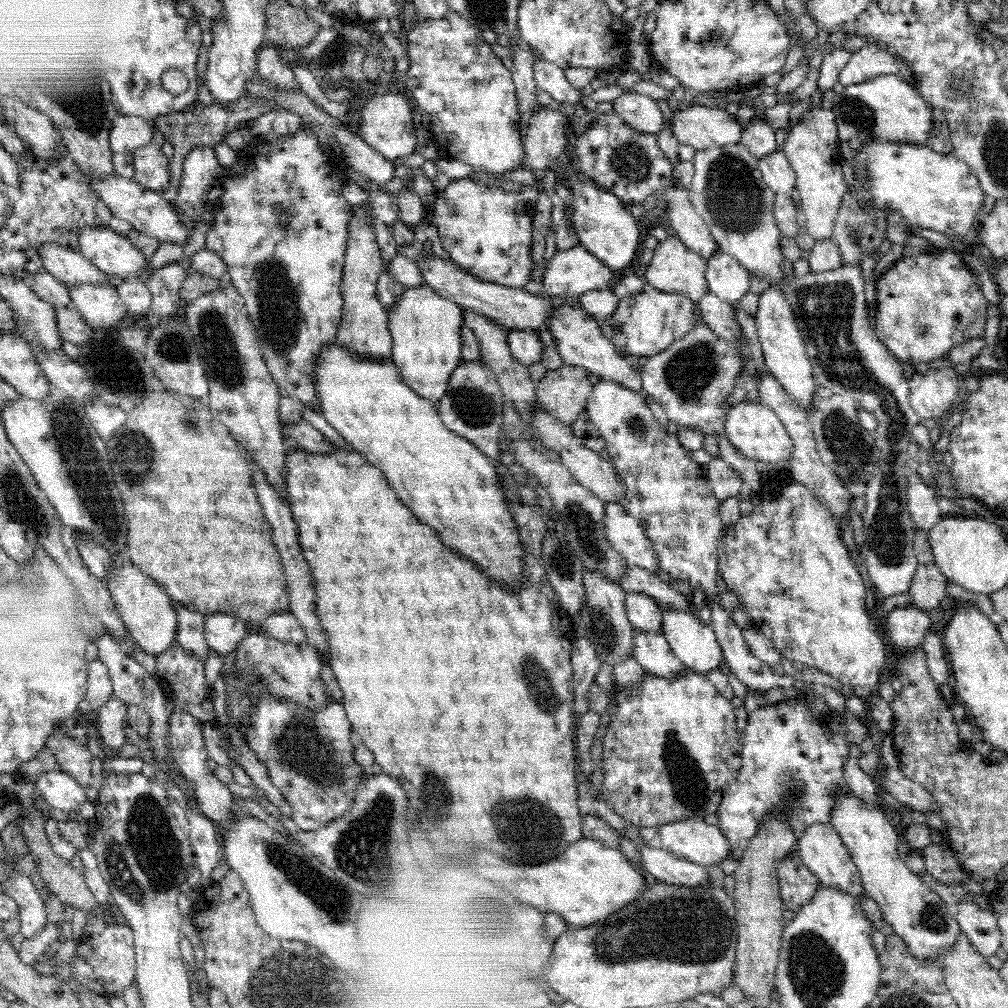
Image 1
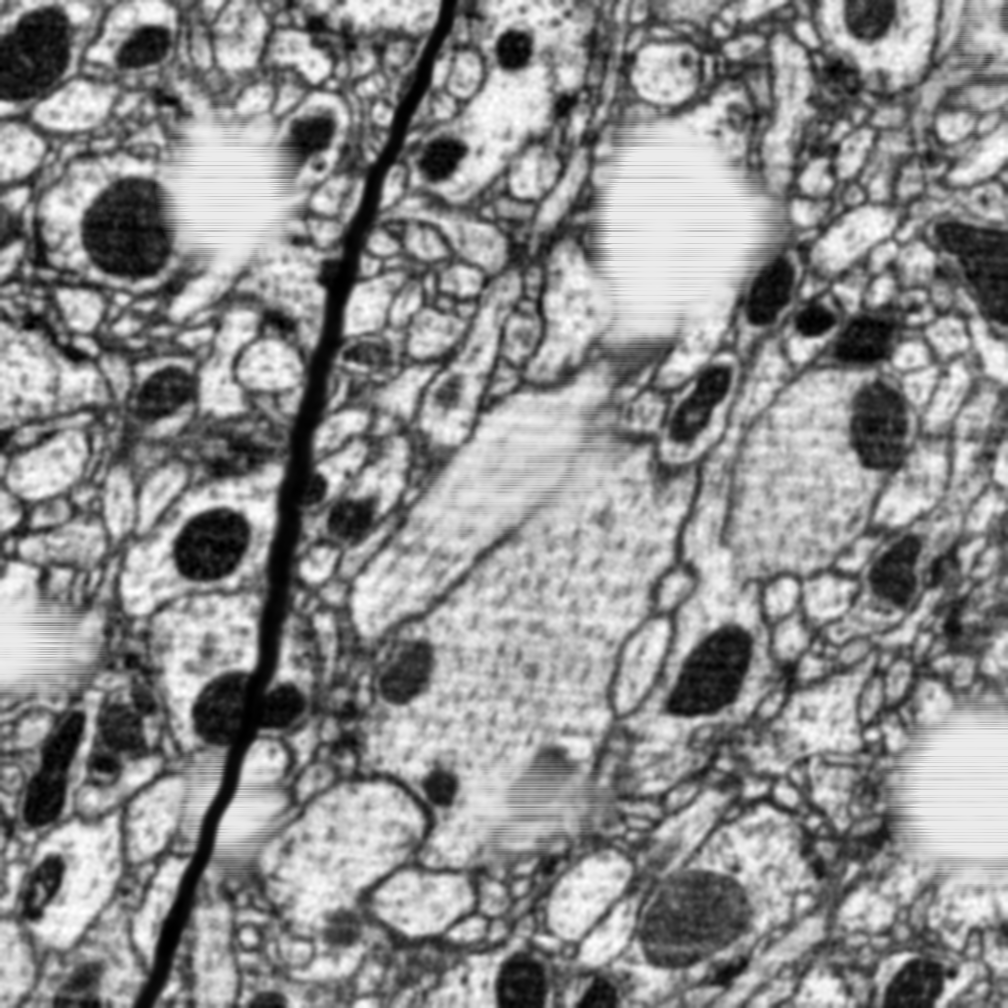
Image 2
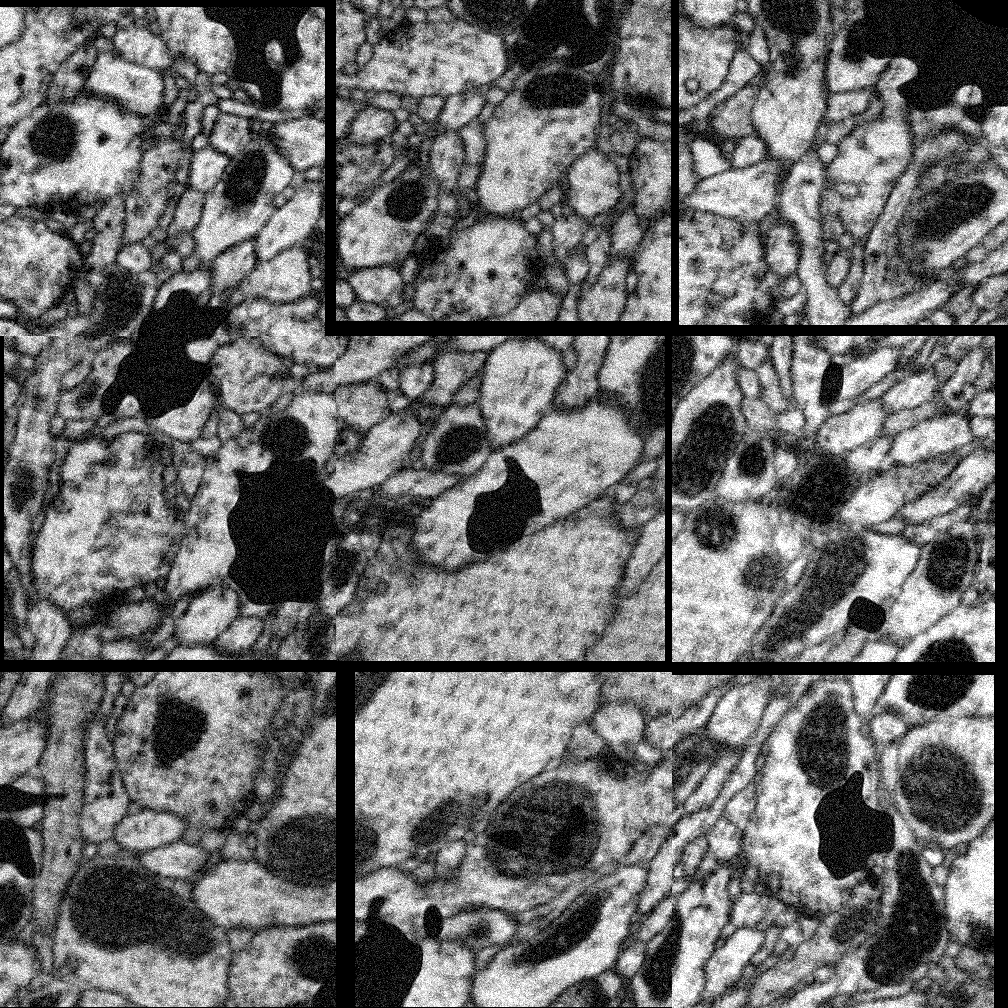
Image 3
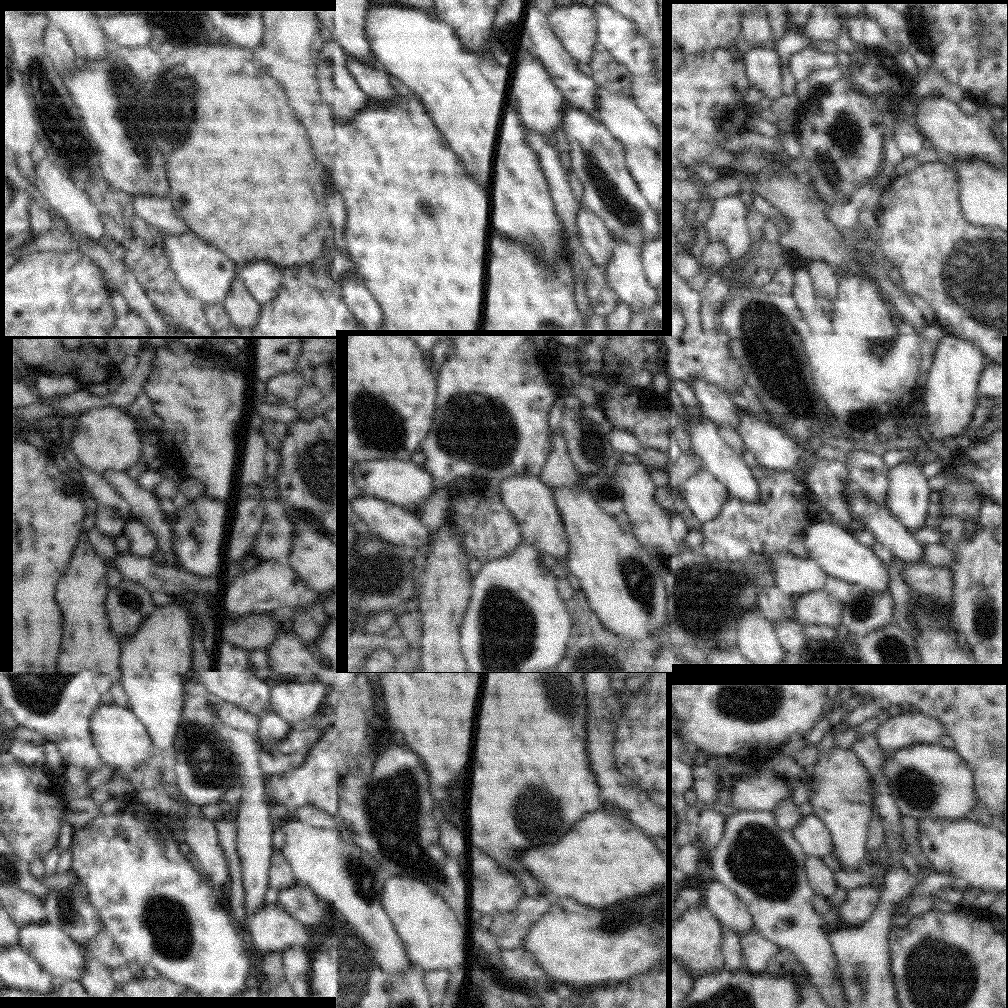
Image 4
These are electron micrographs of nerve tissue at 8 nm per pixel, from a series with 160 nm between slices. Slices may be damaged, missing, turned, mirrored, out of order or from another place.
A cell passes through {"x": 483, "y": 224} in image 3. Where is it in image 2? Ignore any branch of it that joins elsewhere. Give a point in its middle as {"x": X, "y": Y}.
{"x": 532, "y": 172}

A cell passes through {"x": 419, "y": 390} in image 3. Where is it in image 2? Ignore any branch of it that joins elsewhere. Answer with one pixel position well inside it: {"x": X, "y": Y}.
{"x": 461, "y": 281}

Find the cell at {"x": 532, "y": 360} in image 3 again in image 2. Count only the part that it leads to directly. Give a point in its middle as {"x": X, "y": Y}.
{"x": 577, "y": 303}

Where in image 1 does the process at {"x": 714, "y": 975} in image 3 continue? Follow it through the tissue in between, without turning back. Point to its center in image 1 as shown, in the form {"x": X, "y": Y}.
{"x": 61, "y": 792}

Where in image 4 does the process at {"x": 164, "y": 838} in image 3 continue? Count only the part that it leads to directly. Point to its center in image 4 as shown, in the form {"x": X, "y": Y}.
{"x": 401, "y": 482}

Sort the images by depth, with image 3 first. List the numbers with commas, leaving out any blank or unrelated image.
3, 1, 4, 2

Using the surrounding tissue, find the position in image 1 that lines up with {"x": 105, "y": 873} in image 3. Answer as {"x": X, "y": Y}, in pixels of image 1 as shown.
{"x": 711, "y": 890}

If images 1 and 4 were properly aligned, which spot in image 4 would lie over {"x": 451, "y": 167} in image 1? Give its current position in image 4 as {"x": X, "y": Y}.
{"x": 182, "y": 479}

